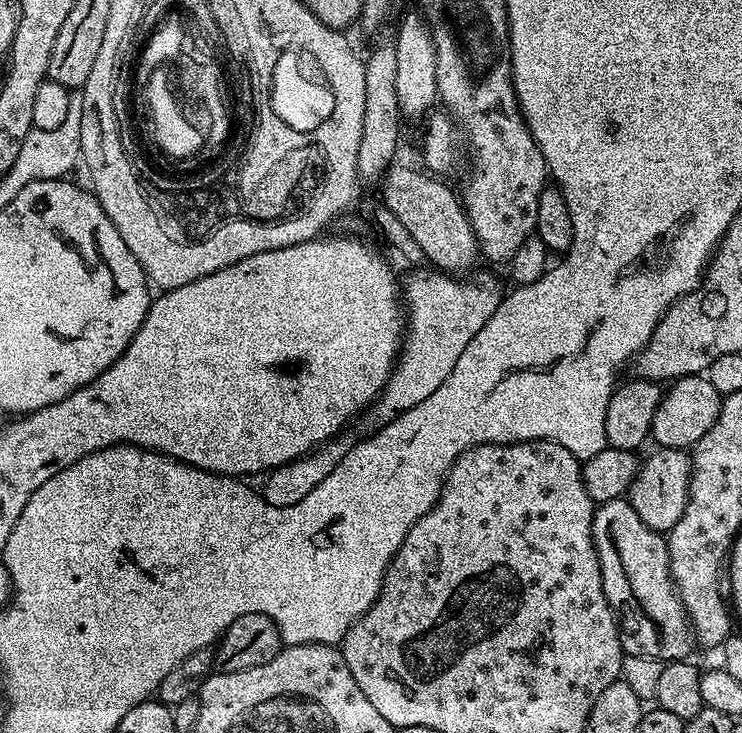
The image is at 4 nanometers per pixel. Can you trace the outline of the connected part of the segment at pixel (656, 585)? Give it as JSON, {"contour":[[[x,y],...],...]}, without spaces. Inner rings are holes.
{"contour":[[[631,499],[599,505],[592,514],[592,541],[598,554],[602,586],[616,614],[620,645],[630,656],[649,656],[661,662],[688,660],[694,633],[684,603],[672,580],[668,541],[638,514]]]}

